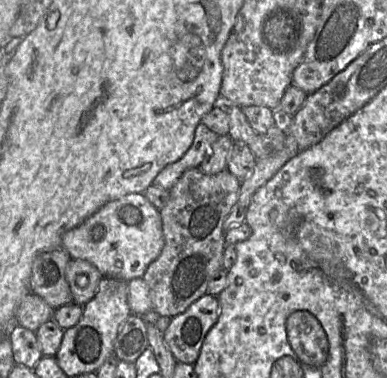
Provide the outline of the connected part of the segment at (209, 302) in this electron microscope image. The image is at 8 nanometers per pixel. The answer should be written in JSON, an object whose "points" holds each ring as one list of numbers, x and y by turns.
{"points":[[205,294,186,311,171,318,163,337,177,362,196,362,206,335,219,318,219,310,218,297]]}

